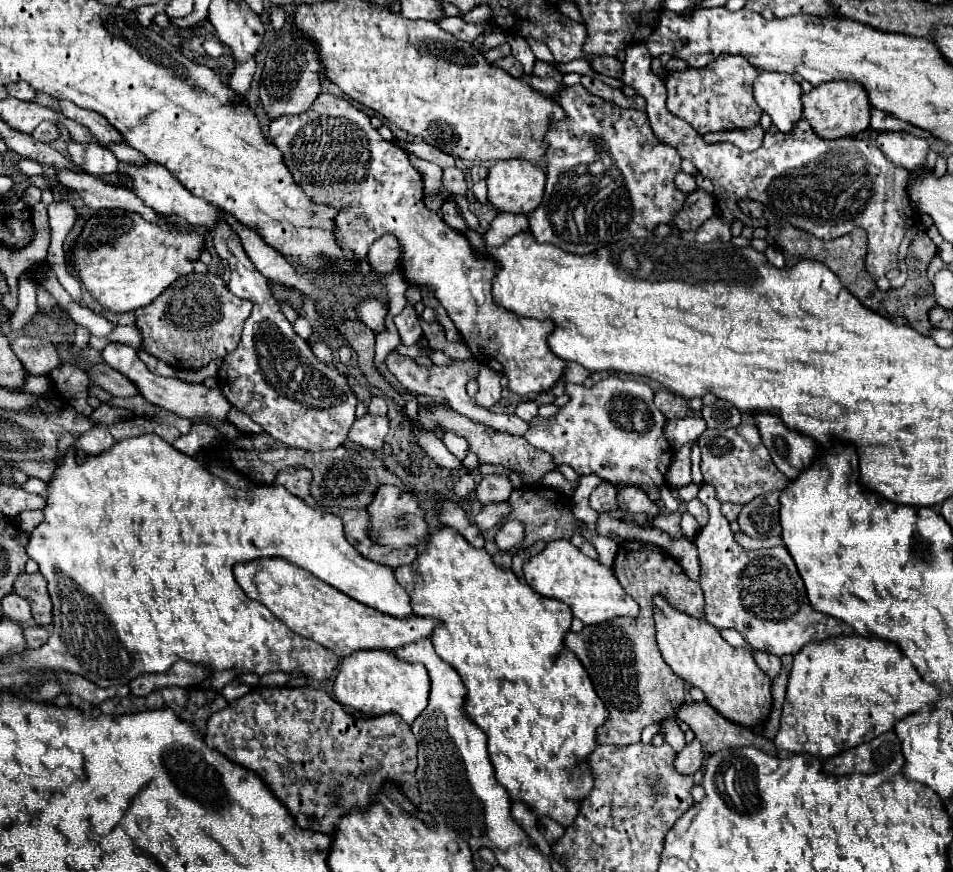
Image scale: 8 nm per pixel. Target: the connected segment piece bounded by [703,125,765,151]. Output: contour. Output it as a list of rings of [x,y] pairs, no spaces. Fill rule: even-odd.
[[[755,125],[753,129],[733,129],[715,133],[705,133],[703,139],[705,139],[707,143],[727,141],[727,143],[737,145],[741,151],[753,151],[753,149],[759,149],[759,147],[761,147],[763,133],[765,133],[765,131],[761,129],[761,125]]]

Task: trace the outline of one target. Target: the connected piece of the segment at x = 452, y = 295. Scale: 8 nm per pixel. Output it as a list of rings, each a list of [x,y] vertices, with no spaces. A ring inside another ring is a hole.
[[[321,93],[315,103],[299,115],[281,115],[271,121],[271,139],[283,153],[285,165],[289,167],[293,179],[303,187],[303,191],[315,201],[323,205],[331,205],[339,209],[337,223],[337,241],[343,249],[353,251],[355,257],[367,259],[367,251],[375,239],[385,233],[393,233],[401,243],[401,267],[405,271],[405,279],[417,287],[431,287],[435,297],[447,309],[451,321],[461,333],[465,345],[471,349],[473,357],[481,365],[489,365],[497,373],[503,373],[511,383],[511,391],[521,397],[533,397],[537,393],[549,391],[565,373],[565,361],[553,355],[547,345],[547,337],[553,331],[553,321],[549,319],[533,319],[523,317],[505,307],[497,305],[491,295],[493,275],[499,265],[487,257],[479,255],[471,249],[467,237],[453,227],[449,227],[435,211],[427,209],[423,203],[423,179],[419,171],[409,163],[409,155],[395,145],[393,141],[385,141],[377,129],[371,127],[369,115],[353,107],[347,99],[335,97],[331,93]],[[341,217],[353,217],[353,231],[345,231],[341,225]]]

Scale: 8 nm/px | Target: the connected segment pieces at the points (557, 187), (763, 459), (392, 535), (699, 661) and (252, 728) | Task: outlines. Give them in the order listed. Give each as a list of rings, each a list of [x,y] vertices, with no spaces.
[[[583,85],[565,87],[559,97],[553,99],[567,111],[567,117],[551,123],[545,137],[549,143],[543,159],[547,185],[541,205],[527,215],[531,235],[539,243],[551,243],[563,251],[591,253],[627,237],[649,237],[659,223],[671,223],[685,201],[685,193],[673,185],[673,177],[681,171],[681,157],[677,149],[657,141],[647,115],[603,101],[583,89]]]
[[[741,423],[733,429],[707,429],[697,439],[701,449],[701,471],[705,483],[711,483],[721,503],[745,505],[753,497],[767,491],[781,491],[789,479],[771,461],[767,447],[763,445],[759,431],[753,423]]]
[[[381,485],[375,493],[375,499],[367,507],[367,511],[371,515],[369,535],[379,545],[387,545],[391,549],[421,547],[429,537],[429,523],[425,519],[425,511],[419,507],[417,499],[411,493],[405,493],[399,487]]]
[[[665,597],[653,599],[657,643],[667,665],[689,685],[703,689],[707,701],[733,723],[753,727],[771,711],[771,679],[757,667],[749,647],[731,647],[705,619],[695,619],[675,609]]]
[[[257,687],[245,697],[229,701],[225,709],[209,717],[205,741],[233,763],[255,771],[303,829],[333,835],[337,819],[351,809],[365,809],[371,805],[387,781],[397,783],[413,805],[419,805],[419,789],[415,779],[417,739],[411,733],[411,727],[403,723],[397,713],[367,719],[351,717],[343,711],[339,701],[321,689]]]

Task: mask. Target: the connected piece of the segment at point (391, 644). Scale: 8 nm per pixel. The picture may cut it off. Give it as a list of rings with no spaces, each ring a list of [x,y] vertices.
[[[263,557],[261,561],[241,563],[233,567],[235,579],[241,589],[251,597],[259,599],[273,615],[277,615],[291,631],[301,637],[313,639],[319,645],[333,649],[339,659],[349,657],[355,651],[385,649],[393,651],[407,643],[419,641],[433,633],[437,621],[431,617],[409,617],[393,619],[363,603],[351,599],[349,595],[337,591],[335,587],[313,577],[309,571],[283,561],[281,557]]]

